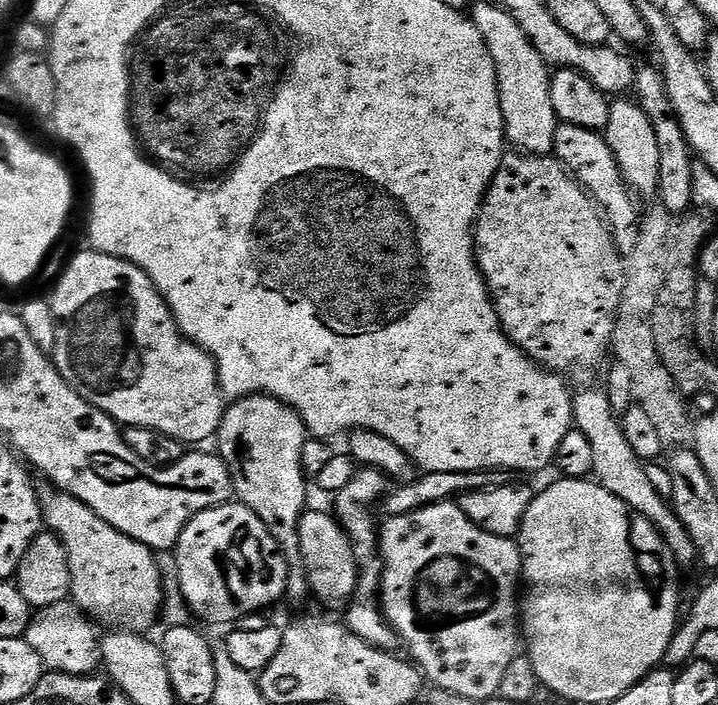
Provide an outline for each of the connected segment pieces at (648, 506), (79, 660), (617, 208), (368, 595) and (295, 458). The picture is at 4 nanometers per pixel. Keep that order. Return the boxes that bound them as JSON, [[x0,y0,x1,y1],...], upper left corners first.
[[572,387,697,565],[26,599,102,676],[552,122,642,253],[334,467,398,652],[218,394,309,581]]

